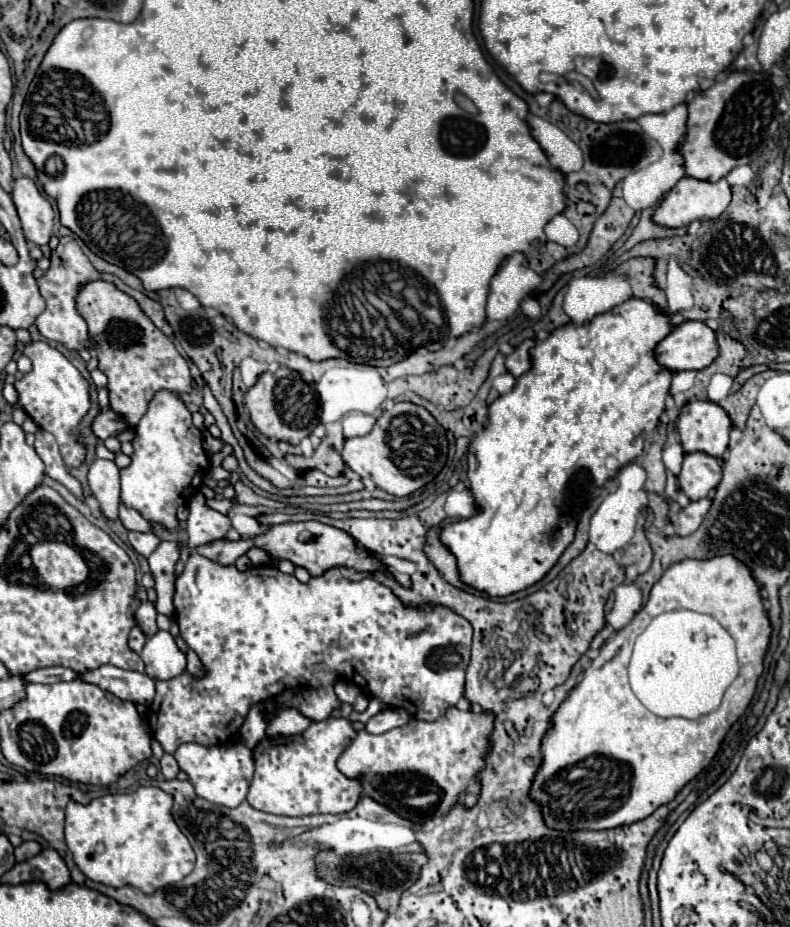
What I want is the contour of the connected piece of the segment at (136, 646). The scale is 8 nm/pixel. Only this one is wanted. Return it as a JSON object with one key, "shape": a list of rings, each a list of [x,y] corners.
{"shape":[[[133,627],[133,629],[131,629],[131,635],[129,635],[129,647],[131,647],[135,653],[141,653],[145,641],[147,641],[147,637],[143,635],[143,631],[141,631],[139,627]]]}

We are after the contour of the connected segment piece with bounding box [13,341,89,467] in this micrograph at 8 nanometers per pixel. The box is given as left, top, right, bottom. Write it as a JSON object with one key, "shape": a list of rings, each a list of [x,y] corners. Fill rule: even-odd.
{"shape":[[[31,341],[25,345],[23,355],[27,355],[33,363],[33,369],[25,373],[19,381],[15,381],[15,389],[19,393],[17,403],[13,409],[23,409],[41,429],[55,435],[63,461],[67,467],[77,467],[83,463],[85,449],[77,445],[71,431],[77,427],[81,417],[89,411],[89,393],[87,393],[87,381],[81,377],[81,373],[71,365],[67,357],[63,357],[55,347],[43,343],[43,341]]]}

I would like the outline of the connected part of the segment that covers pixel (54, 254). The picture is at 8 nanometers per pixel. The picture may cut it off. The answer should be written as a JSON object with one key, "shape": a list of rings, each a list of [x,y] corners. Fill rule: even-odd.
{"shape":[[[61,237],[59,239],[59,245],[55,251],[51,251],[51,267],[45,271],[43,277],[37,279],[37,285],[39,285],[39,291],[47,303],[45,311],[35,319],[35,325],[39,329],[39,333],[43,337],[47,337],[49,341],[55,341],[55,343],[61,343],[65,345],[67,349],[75,349],[75,351],[81,351],[81,349],[89,349],[93,351],[93,343],[89,341],[89,335],[87,335],[87,325],[85,325],[85,319],[77,313],[75,309],[75,295],[77,295],[77,287],[85,281],[93,281],[93,279],[105,279],[105,281],[111,281],[113,285],[117,285],[117,289],[129,293],[137,303],[139,307],[143,309],[143,313],[161,329],[163,323],[165,323],[165,317],[163,317],[163,307],[159,301],[153,301],[149,299],[145,293],[141,291],[135,291],[131,289],[129,285],[125,285],[117,275],[111,275],[111,273],[101,273],[97,271],[91,261],[85,257],[85,253],[79,249],[77,241],[73,237]]]}

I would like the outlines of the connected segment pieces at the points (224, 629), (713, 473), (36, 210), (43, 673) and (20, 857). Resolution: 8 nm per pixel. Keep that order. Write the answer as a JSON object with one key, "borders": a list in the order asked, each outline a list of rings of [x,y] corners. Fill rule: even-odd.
{"borders":[[[[193,553],[189,557],[183,573],[175,581],[173,605],[175,605],[175,617],[177,617],[177,623],[179,623],[179,633],[185,639],[185,643],[199,655],[205,675],[195,677],[195,675],[185,671],[185,673],[173,677],[173,679],[155,681],[157,695],[155,695],[155,705],[151,703],[151,707],[149,707],[149,723],[151,723],[151,729],[155,725],[155,735],[153,737],[161,743],[165,753],[175,753],[177,747],[183,745],[183,743],[199,743],[199,745],[209,747],[209,745],[229,743],[229,739],[237,739],[239,731],[241,731],[241,727],[247,719],[249,709],[257,703],[261,703],[265,707],[267,721],[271,717],[275,717],[279,711],[283,711],[287,705],[295,707],[303,717],[307,717],[311,721],[325,721],[335,709],[341,707],[341,701],[335,695],[333,687],[345,673],[347,673],[349,683],[361,687],[365,693],[371,693],[371,697],[379,699],[383,705],[393,707],[393,703],[395,703],[395,709],[405,709],[413,719],[421,719],[421,721],[435,721],[449,707],[457,705],[457,701],[463,697],[465,669],[469,665],[469,649],[471,649],[471,635],[473,635],[473,627],[469,625],[469,621],[465,621],[461,615],[453,613],[449,607],[443,607],[443,605],[429,605],[429,607],[413,607],[411,605],[409,607],[397,595],[393,595],[393,591],[389,587],[381,585],[373,577],[365,577],[361,581],[349,581],[349,579],[341,577],[337,567],[333,567],[333,569],[327,569],[319,577],[311,577],[309,583],[301,583],[301,581],[297,581],[295,575],[285,575],[273,565],[249,567],[245,571],[239,571],[235,565],[221,565],[217,561],[209,561],[207,557],[201,557],[199,553]],[[285,693],[289,693],[289,701],[281,703],[281,695],[285,695]]],[[[687,453],[679,473],[679,487],[691,501],[705,499],[721,481],[721,465],[707,453]]],[[[19,177],[13,181],[11,197],[27,241],[35,245],[47,245],[55,217],[51,203],[39,193],[37,185],[29,177]]],[[[47,667],[47,669],[35,669],[29,675],[25,675],[27,681],[37,683],[59,683],[59,681],[75,681],[79,677],[77,671],[69,667]]],[[[25,841],[15,849],[15,857],[17,857],[17,861],[25,861],[25,859],[37,855],[39,851],[41,851],[41,845],[37,841]]]]}

